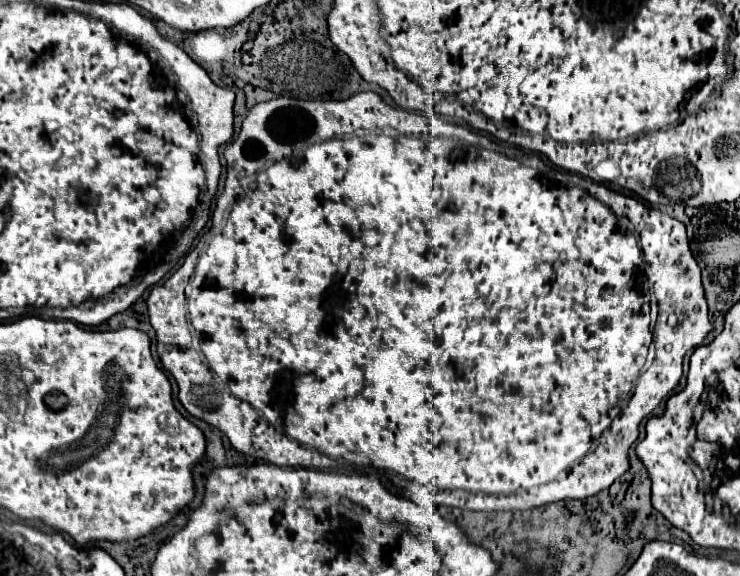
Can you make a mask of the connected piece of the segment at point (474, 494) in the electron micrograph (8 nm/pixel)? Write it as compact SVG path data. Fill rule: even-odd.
M360 92L360 94L356 94L344 102L332 102L332 100L320 102L320 100L298 100L298 98L274 98L270 102L260 102L244 118L242 130L240 130L238 138L228 144L224 158L228 162L228 176L226 176L224 192L216 202L212 227L200 237L198 244L186 255L182 266L164 284L158 284L152 288L152 292L148 296L148 314L150 314L150 324L156 330L158 356L162 360L164 368L178 382L178 388L180 388L178 398L180 398L182 406L194 418L200 418L200 420L216 426L218 430L222 430L228 436L228 440L236 452L258 458L262 462L268 462L268 464L280 466L280 468L302 466L302 468L316 468L316 470L338 470L336 458L344 458L350 464L374 466L380 470L390 470L390 472L402 474L404 478L422 484L425 497L426 495L433 497L438 506L462 510L486 510L486 512L492 512L492 510L530 510L536 506L560 502L564 498L574 498L574 500L590 498L590 496L598 494L600 490L608 488L618 476L622 476L628 470L628 448L638 438L638 426L640 426L642 418L650 416L660 406L660 402L674 390L674 386L680 382L680 376L682 376L684 354L688 350L698 348L702 344L702 340L706 338L706 334L712 330L712 324L708 320L708 306L706 306L706 298L704 298L704 290L702 290L702 282L700 282L700 272L698 274L688 274L688 272L684 274L684 270L696 270L698 262L694 260L694 256L690 252L686 226L682 222L678 222L676 218L672 218L668 214L660 214L660 210L644 206L642 202L634 200L632 196L620 194L620 192L608 188L606 184L600 184L600 182L594 182L590 178L582 178L582 176L576 176L570 172L554 170L554 166L542 162L536 156L532 156L532 158L530 158L530 154L524 156L524 152L520 148L500 146L494 142L490 142L488 146L476 146L474 148L474 132L470 128L438 120L436 116L421 116L414 114L414 112L408 112L408 110L402 110L402 108L392 108L376 92ZM652 294L656 296L656 302L660 308L658 322L654 328L654 338L652 338L656 344L656 358L646 372L641 372L645 366L648 346L650 346L650 296ZM192 332L196 332L200 338L200 348L202 348L202 352L210 364L210 370L208 370L208 364L204 362L204 356L192 352L192 336L194 336Z

